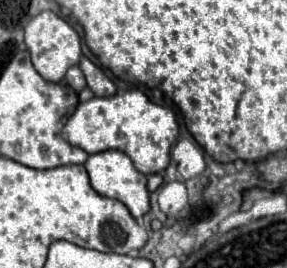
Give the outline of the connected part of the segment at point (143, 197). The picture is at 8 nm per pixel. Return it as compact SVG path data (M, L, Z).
M102 151L96 155L90 155L86 161L86 171L90 175L90 183L94 187L94 191L98 191L104 197L110 199L118 199L122 201L128 211L132 213L132 217L142 217L150 211L150 193L146 189L146 177L136 171L134 163L130 161L130 157L122 151Z

